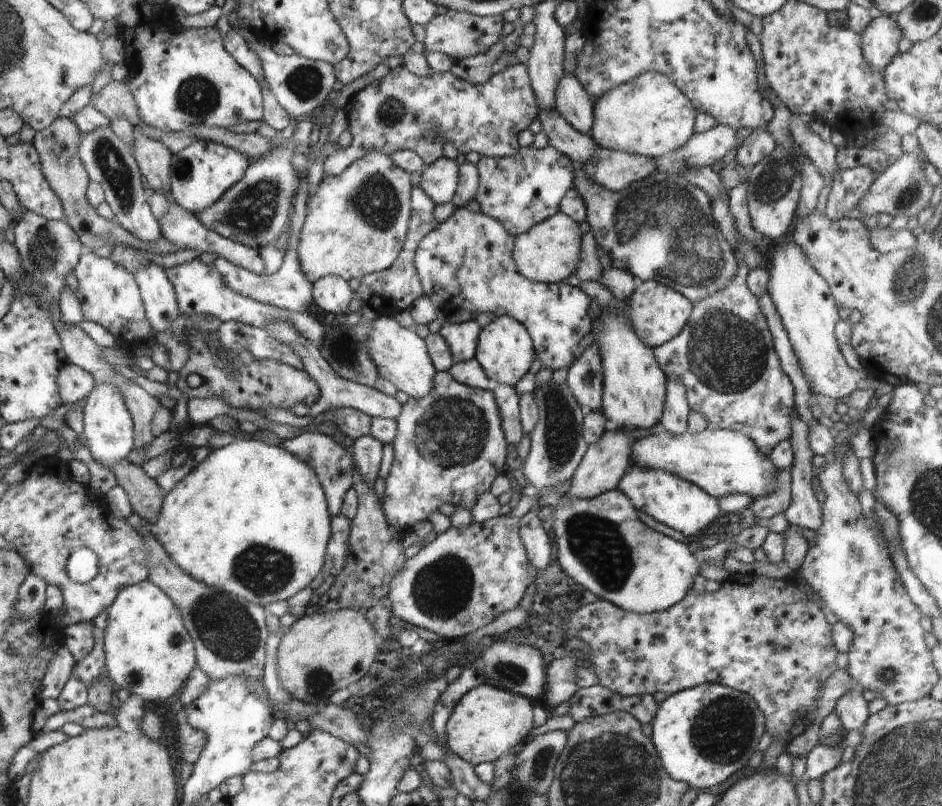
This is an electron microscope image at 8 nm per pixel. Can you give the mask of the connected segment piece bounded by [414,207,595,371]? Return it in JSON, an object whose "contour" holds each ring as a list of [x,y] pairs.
{"contour":[[[464,207],[455,208],[454,212],[444,221],[438,223],[424,238],[421,238],[415,252],[415,269],[418,273],[423,294],[434,305],[436,302],[436,276],[438,288],[444,294],[446,306],[452,306],[452,262],[454,262],[454,282],[458,284],[458,294],[454,294],[454,308],[468,310],[475,316],[481,312],[490,312],[494,316],[508,315],[524,325],[533,340],[535,356],[540,358],[542,367],[550,370],[570,368],[575,361],[574,352],[578,343],[594,328],[595,307],[591,298],[580,289],[567,283],[537,283],[522,276],[513,261],[515,238],[491,216],[481,212],[472,212]]]}

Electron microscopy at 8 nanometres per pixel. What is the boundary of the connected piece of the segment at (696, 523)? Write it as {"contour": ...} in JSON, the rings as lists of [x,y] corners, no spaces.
{"contour":[[[636,463],[630,464],[618,483],[617,489],[632,501],[636,510],[643,510],[654,520],[678,530],[684,537],[693,537],[706,529],[721,512],[719,500],[706,494],[699,486],[666,471],[645,469]]]}

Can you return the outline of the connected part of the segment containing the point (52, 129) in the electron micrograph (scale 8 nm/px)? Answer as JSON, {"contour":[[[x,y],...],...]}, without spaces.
{"contour":[[[56,117],[50,126],[41,131],[36,131],[31,142],[36,150],[43,165],[43,173],[47,181],[52,186],[59,198],[62,200],[64,210],[66,210],[65,221],[68,226],[78,235],[80,242],[86,250],[91,250],[106,244],[118,244],[134,246],[140,251],[166,255],[179,250],[175,244],[162,237],[157,243],[145,243],[133,237],[116,220],[108,220],[98,215],[96,208],[92,206],[87,198],[88,170],[80,158],[80,144],[82,142],[82,131],[72,118]]]}

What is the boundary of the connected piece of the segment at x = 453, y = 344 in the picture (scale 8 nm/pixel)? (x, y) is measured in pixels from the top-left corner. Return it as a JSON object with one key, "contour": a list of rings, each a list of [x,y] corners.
{"contour":[[[473,317],[461,324],[450,324],[443,320],[439,334],[449,344],[453,360],[458,363],[474,358],[480,331]]]}

